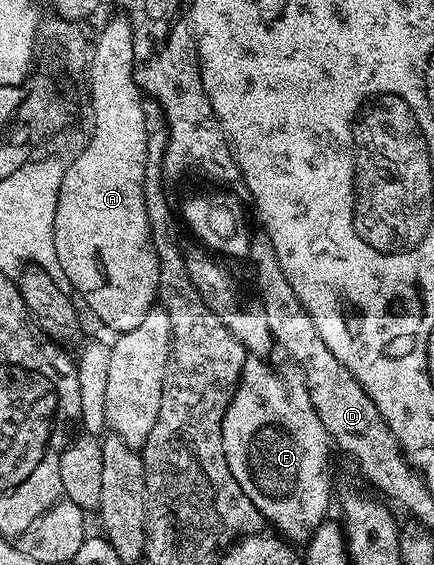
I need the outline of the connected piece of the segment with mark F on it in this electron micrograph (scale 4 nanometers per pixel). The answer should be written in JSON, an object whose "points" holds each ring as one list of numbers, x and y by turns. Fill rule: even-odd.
{"points":[[262,358,247,359,246,365,242,368,242,376,238,379,238,387,234,389,234,394,230,397,230,405,226,407,226,413,222,419,222,445,224,446,224,458,228,458,228,470,232,470,232,478,236,478,236,482,240,482,240,490,244,490,244,494,248,494,248,498,254,503,256,510,261,513,263,521,270,523,271,520,279,528,277,531,287,541,305,542,309,540,322,521,327,519,329,513,326,512,330,508,330,470,327,453,330,448,332,449,332,441,324,430,324,426,312,406,306,385,302,383,301,379,294,378,290,385,286,385,285,378,276,369,269,368]]}

